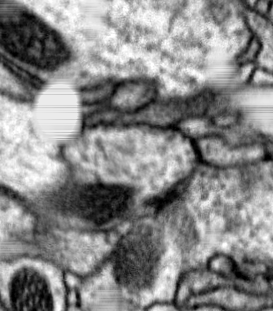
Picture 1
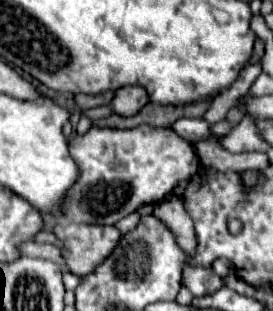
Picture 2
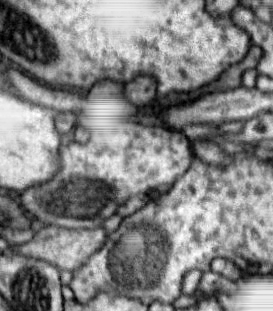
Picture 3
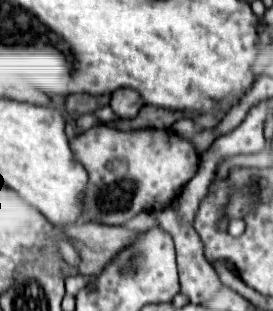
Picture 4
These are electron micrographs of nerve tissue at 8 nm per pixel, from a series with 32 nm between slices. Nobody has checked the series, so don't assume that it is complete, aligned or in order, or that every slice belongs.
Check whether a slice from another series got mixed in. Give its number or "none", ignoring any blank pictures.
none

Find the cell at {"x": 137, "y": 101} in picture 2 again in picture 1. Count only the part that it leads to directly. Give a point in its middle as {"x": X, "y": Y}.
{"x": 130, "y": 96}

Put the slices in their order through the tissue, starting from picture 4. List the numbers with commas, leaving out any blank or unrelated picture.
4, 2, 1, 3

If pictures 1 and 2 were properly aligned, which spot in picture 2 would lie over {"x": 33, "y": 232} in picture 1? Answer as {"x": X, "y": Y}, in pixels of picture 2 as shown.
{"x": 35, "y": 232}

